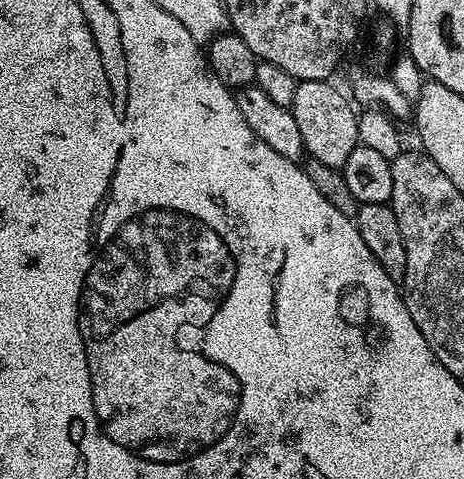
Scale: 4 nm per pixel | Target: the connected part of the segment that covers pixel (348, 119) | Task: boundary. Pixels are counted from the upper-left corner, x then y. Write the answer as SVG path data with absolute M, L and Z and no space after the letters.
M321 80L300 81L294 91L292 113L300 128L306 154L319 163L341 169L350 152L359 142L358 112L354 104L332 82Z

